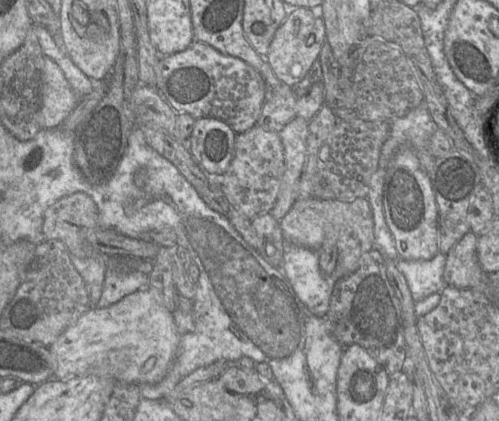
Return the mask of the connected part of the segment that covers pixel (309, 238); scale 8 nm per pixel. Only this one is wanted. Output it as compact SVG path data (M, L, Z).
M366 198L352 201L297 199L290 211L279 221L285 242L319 250L324 239L334 241L338 251L336 268L340 279L357 270L365 253L375 247L374 222L371 206Z

